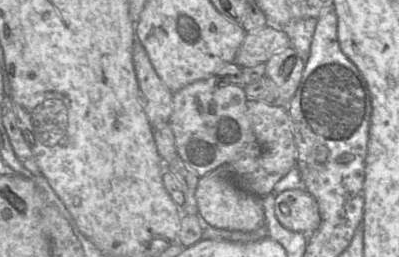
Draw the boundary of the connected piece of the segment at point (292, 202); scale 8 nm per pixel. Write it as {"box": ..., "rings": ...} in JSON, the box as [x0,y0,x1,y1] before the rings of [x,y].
{"box":[274,189,321,235],"rings":[[[306,189],[284,190],[277,194],[274,211],[284,228],[307,235],[318,228],[321,220],[318,204]]]}

